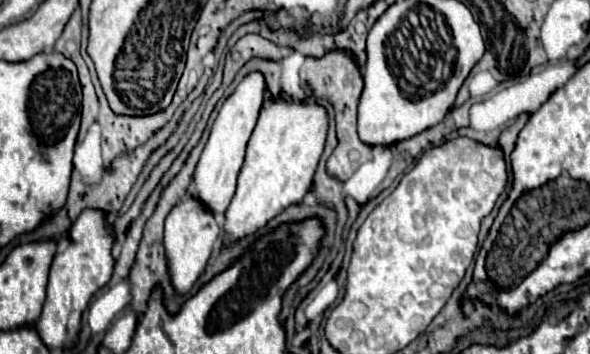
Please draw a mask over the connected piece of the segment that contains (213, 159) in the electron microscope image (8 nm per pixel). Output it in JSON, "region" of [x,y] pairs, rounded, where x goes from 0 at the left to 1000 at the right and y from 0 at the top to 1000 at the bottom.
{"region":[[[444,201],[420,206],[403,234],[397,263],[380,285],[380,297],[359,353],[356,393],[353,393],[353,404],[342,427],[342,444],[332,466],[332,483],[329,483],[329,556],[346,568],[363,602],[383,596],[397,556],[400,506],[410,477],[410,455],[414,455],[414,432],[417,432],[417,404],[434,353],[434,336],[437,336],[437,319],[441,319],[441,302],[447,285],[447,257],[451,257],[447,206]]]}

